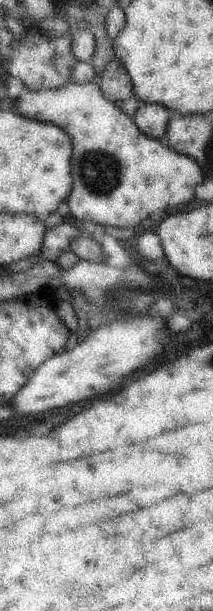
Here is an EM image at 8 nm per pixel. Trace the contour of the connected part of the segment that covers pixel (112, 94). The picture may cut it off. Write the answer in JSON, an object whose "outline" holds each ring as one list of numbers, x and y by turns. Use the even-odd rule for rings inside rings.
{"outline":[[112,57,112,61,108,63,108,67,106,67,101,78,102,83,100,83,99,87,108,101,121,105,122,101,126,101,126,99,132,97,133,86,130,75,122,67,122,63,118,63,116,57]]}

